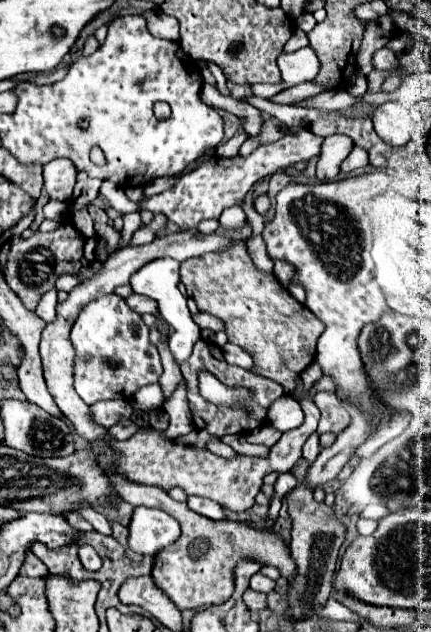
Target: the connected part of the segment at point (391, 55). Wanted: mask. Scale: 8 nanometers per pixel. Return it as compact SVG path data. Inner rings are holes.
M382 47L372 55L372 65L376 71L396 71L400 67L396 53L388 47Z

